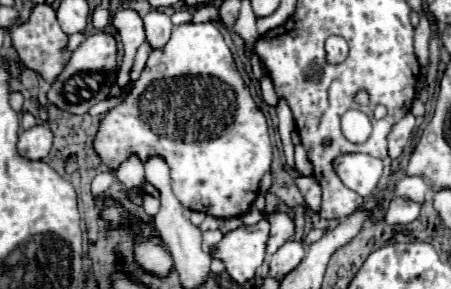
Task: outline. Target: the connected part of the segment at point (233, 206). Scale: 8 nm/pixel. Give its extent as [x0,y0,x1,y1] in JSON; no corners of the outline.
[94,22,272,218]

